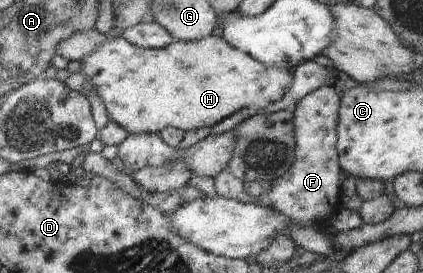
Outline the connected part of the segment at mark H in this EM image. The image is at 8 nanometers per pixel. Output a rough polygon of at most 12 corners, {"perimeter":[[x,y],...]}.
{"perimeter":[[212,34],[114,38],[80,62],[133,134],[213,126],[277,102],[285,64]]}

